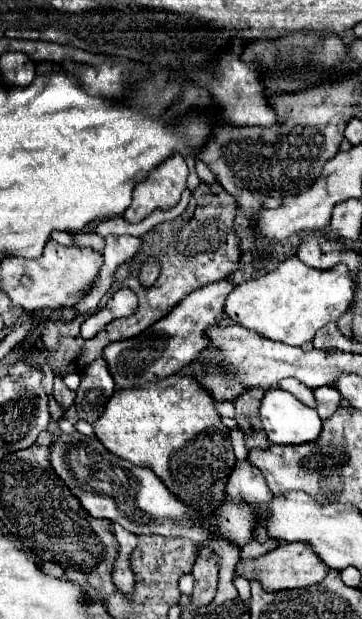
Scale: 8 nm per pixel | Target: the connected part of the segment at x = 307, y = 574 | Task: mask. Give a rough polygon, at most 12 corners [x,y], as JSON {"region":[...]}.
{"region":[[306,544],[238,560],[234,576],[266,592],[322,582],[328,566]]}

